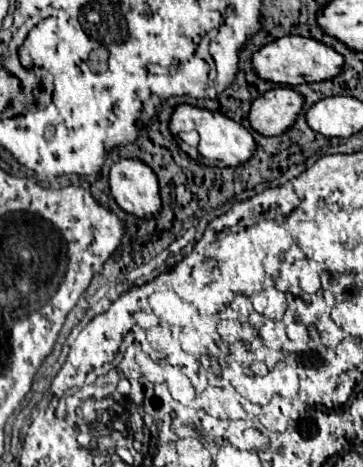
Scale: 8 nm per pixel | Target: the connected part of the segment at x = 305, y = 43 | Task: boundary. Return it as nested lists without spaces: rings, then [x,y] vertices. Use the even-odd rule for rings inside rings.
[[[288,35],[288,37],[276,39],[276,41],[264,45],[258,53],[254,53],[252,65],[262,79],[268,79],[268,81],[274,81],[280,85],[296,87],[302,83],[326,81],[326,79],[336,77],[344,69],[344,57],[338,51],[334,51],[332,47],[328,47],[316,39],[308,39],[308,37],[300,37],[300,35]]]

